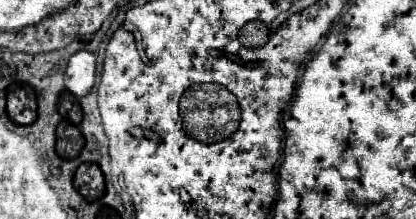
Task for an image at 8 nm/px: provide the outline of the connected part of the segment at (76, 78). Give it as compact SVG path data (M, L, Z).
M80 50L70 58L64 74L64 82L66 82L66 88L80 98L80 96L86 96L94 86L94 76L96 76L94 54Z

